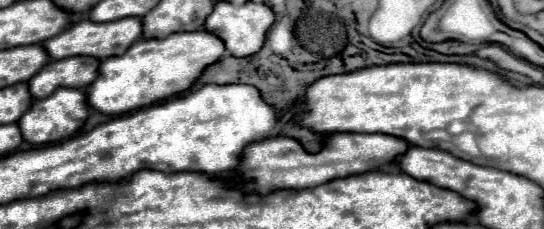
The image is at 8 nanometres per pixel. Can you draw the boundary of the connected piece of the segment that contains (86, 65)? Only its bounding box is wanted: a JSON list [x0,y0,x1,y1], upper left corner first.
[29,56,99,100]

